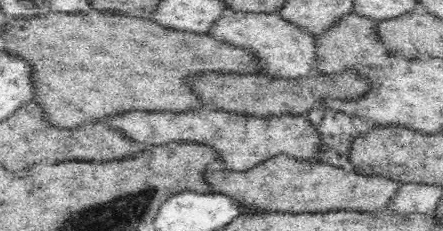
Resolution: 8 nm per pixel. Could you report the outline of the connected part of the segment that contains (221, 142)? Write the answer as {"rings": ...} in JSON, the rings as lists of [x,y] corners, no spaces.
{"rings":[[[130,111],[122,115],[108,117],[108,121],[118,127],[124,135],[142,143],[170,143],[186,141],[201,143],[214,148],[217,160],[226,165],[226,170],[247,171],[262,160],[270,159],[278,153],[306,160],[318,155],[320,134],[305,114],[252,116],[228,111],[194,111],[194,113],[174,113],[174,111]]]}

